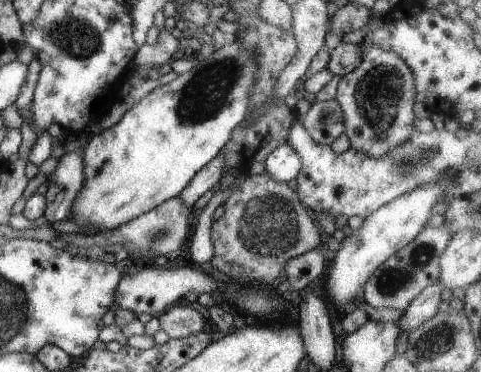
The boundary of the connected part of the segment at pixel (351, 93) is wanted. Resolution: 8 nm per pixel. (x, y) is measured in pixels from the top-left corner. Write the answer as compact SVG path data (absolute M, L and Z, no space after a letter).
M365 41L360 44L362 51L361 63L347 75L342 76L338 83L336 102L341 106L344 115L346 135L350 147L378 158L385 155L391 148L403 143L415 130L413 121L413 104L416 102L416 83L412 69L395 52L380 50Z

